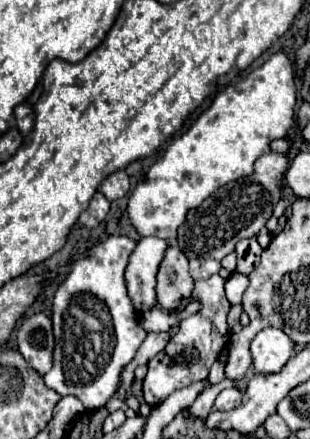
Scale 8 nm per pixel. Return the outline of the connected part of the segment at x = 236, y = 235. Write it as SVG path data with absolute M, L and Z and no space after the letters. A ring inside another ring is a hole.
M269 153L261 155L255 163L253 175L227 183L219 187L201 207L187 211L185 223L177 231L177 245L187 255L187 259L217 259L221 261L227 253L235 251L235 243L245 237L255 237L259 229L267 223L273 213L273 207L281 199L283 175L289 167L289 153Z

